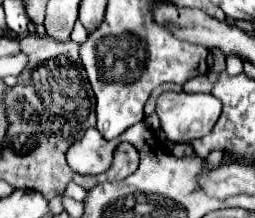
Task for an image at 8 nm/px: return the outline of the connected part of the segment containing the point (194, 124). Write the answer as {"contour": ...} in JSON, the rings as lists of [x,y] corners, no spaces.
{"contour":[[[163,92],[157,98],[155,112],[161,120],[161,130],[165,132],[167,140],[171,142],[183,142],[189,144],[195,138],[201,138],[211,132],[215,126],[219,114],[221,114],[221,104],[215,96],[211,94],[187,94],[187,92]]]}

